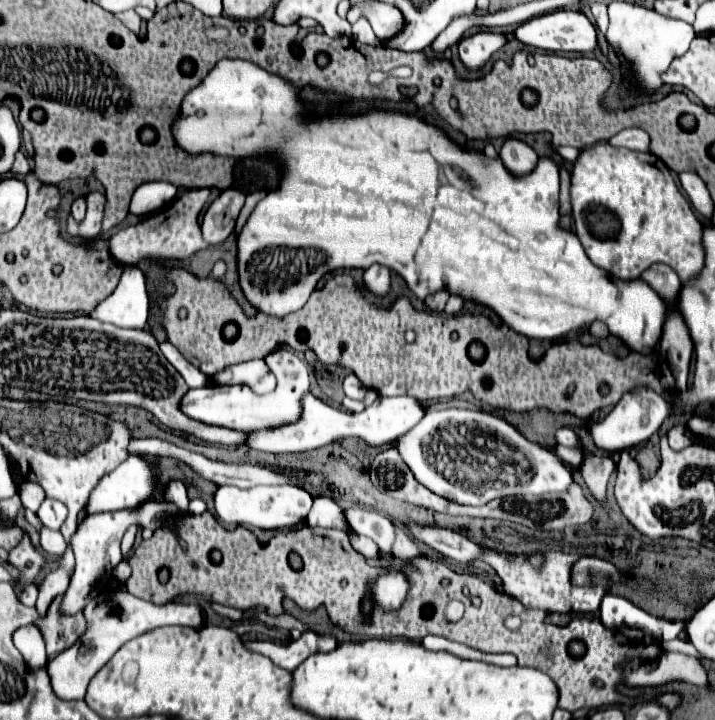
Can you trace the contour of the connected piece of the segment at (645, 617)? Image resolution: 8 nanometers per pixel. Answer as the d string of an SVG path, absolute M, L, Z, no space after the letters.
M606 594L600 604L600 618L608 628L628 626L628 628L640 628L650 636L658 634L656 632L658 626L654 626L658 618L654 618L652 614L634 606L630 600L626 600L622 596Z

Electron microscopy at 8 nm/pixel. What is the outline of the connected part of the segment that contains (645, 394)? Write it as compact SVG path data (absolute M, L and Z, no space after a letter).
M634 388L632 392L626 392L620 402L614 406L614 410L600 422L594 422L590 426L594 442L608 452L626 450L630 446L638 446L646 442L652 436L664 420L669 416L669 406L662 396L650 390L650 388Z

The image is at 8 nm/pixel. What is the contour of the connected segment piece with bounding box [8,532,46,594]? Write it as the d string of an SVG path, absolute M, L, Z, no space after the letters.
M24 532L22 540L18 542L18 546L14 546L14 550L10 550L8 562L10 562L12 566L16 566L18 572L20 572L20 576L18 576L18 580L16 580L16 592L20 594L28 584L34 584L34 580L36 580L36 576L38 576L38 572L42 570L42 566L44 566L46 560L44 560L44 556L32 546L30 536Z

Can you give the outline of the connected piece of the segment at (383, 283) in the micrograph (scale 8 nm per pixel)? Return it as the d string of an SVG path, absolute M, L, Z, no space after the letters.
M374 264L364 270L364 286L376 296L386 296L390 292L390 270L386 266Z

